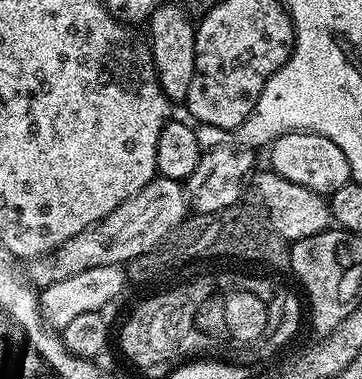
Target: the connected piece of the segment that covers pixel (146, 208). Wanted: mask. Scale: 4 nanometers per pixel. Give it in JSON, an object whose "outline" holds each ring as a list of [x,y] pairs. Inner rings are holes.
{"outline":[[[160,176],[138,190],[138,194],[122,202],[122,206],[118,206],[106,218],[62,242],[62,246],[58,246],[51,254],[35,257],[29,263],[32,265],[27,265],[27,279],[42,290],[53,282],[62,282],[62,278],[82,274],[82,270],[90,270],[94,266],[127,265],[128,261],[139,255],[157,251],[163,245],[160,243],[171,237],[172,231],[183,223],[189,212],[190,201],[185,185],[179,180]]]}

